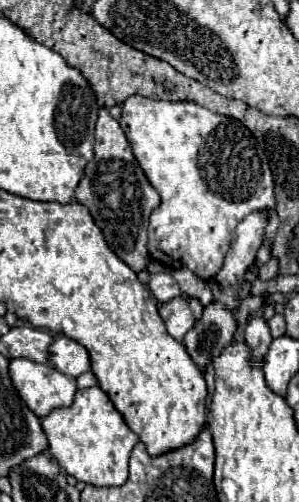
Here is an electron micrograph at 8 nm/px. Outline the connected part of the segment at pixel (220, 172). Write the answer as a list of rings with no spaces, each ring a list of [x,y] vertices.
[[[129,96],[123,102],[119,120],[133,154],[143,168],[147,180],[161,196],[161,206],[153,210],[149,220],[149,254],[153,260],[169,268],[189,268],[203,280],[213,280],[231,250],[235,226],[251,212],[273,208],[273,176],[268,163],[262,163],[255,150],[253,134],[239,122],[193,102],[163,102],[143,96]]]

